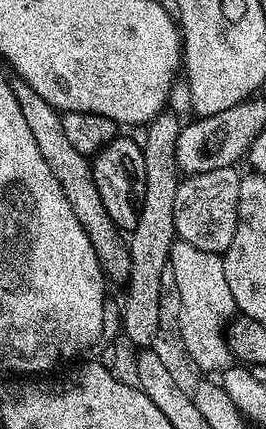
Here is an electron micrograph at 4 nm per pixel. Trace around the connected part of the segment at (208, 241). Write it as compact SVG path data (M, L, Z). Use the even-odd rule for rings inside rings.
M234 167L208 169L208 173L192 175L179 182L174 206L174 233L178 239L188 241L188 245L196 245L196 249L217 255L228 250L232 237L236 237L238 224L242 175L236 172Z

